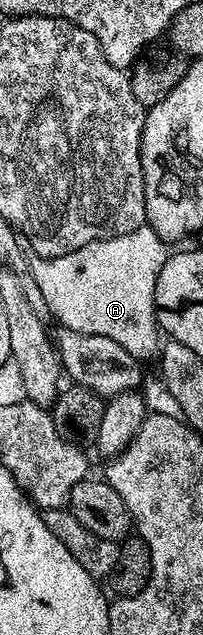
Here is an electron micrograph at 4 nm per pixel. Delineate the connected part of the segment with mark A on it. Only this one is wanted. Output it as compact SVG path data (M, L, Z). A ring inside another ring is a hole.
M145 225L122 237L110 237L94 241L90 245L82 245L82 249L74 249L74 253L66 253L62 257L33 258L30 275L36 280L38 289L42 289L49 316L53 320L56 318L61 328L98 337L110 337L110 341L118 341L118 345L122 345L122 349L126 349L126 353L130 353L135 359L155 360L162 347L162 332L156 322L154 289L156 275L162 273L162 265L170 254L168 247L169 244L160 239L152 227Z

